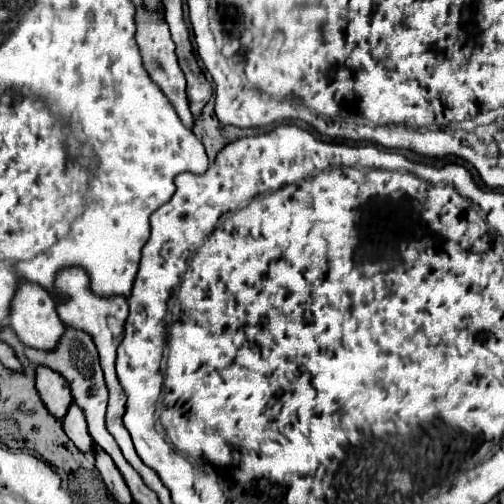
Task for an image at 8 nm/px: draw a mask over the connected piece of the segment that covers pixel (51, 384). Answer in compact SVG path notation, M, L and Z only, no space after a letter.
M38 365L36 367L36 389L44 401L44 405L48 407L48 411L62 419L64 413L68 411L68 405L72 403L72 393L70 393L70 385L64 377L60 377L60 373Z

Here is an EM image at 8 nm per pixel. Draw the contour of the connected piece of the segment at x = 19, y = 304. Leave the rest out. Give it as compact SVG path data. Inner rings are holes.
M20 281L14 293L14 299L10 303L10 327L14 329L14 333L18 335L18 339L34 349L54 349L56 341L60 339L60 333L64 333L62 329L62 321L56 313L54 301L50 297L50 293L30 281Z

